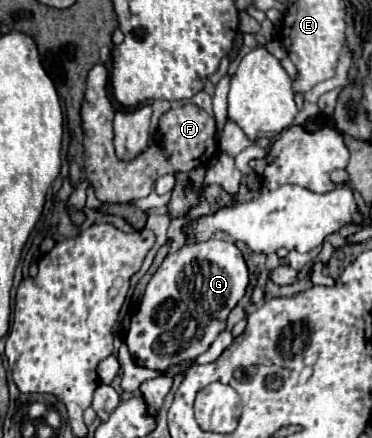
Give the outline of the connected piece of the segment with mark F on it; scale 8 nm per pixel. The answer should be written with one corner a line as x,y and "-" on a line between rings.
95,65
87,77
85,99
81,105
83,119
83,145
85,145
85,173
91,181
95,195
101,203
131,203
135,199
147,197
157,181
157,177
177,171
191,171
197,165
207,165
215,151
215,119
207,115
201,107
187,103
183,107
167,111
159,119
159,131
163,133
161,145
151,145
133,161
119,161
113,149
113,103
109,99
109,75
103,65

